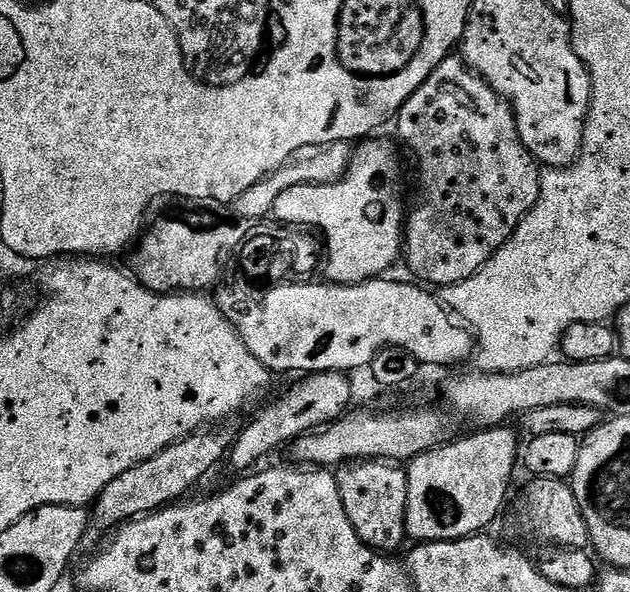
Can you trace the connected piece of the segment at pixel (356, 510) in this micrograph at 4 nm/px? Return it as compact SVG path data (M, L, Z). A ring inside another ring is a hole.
M363 460L337 467L338 491L344 500L344 512L352 520L352 528L374 550L387 556L408 542L406 509L408 508L408 480L401 465L385 460Z

